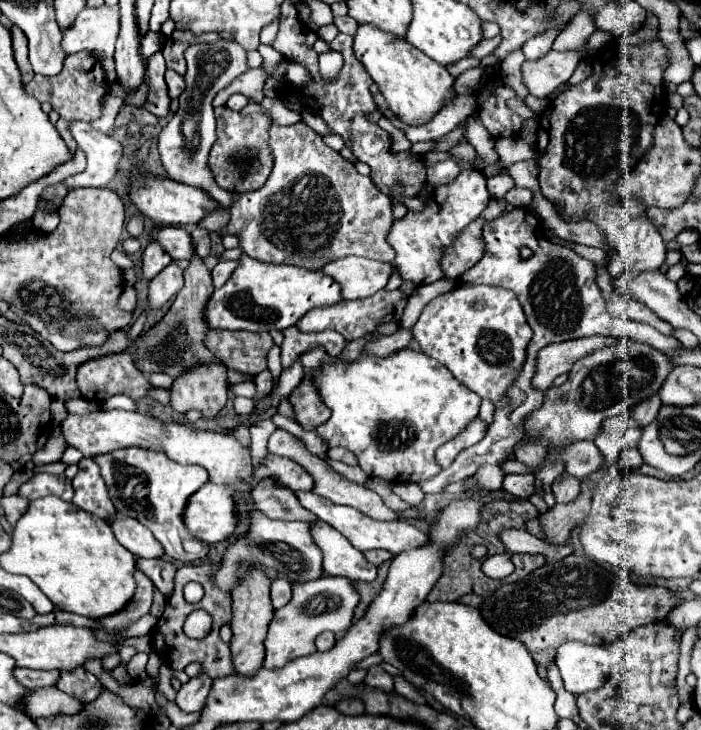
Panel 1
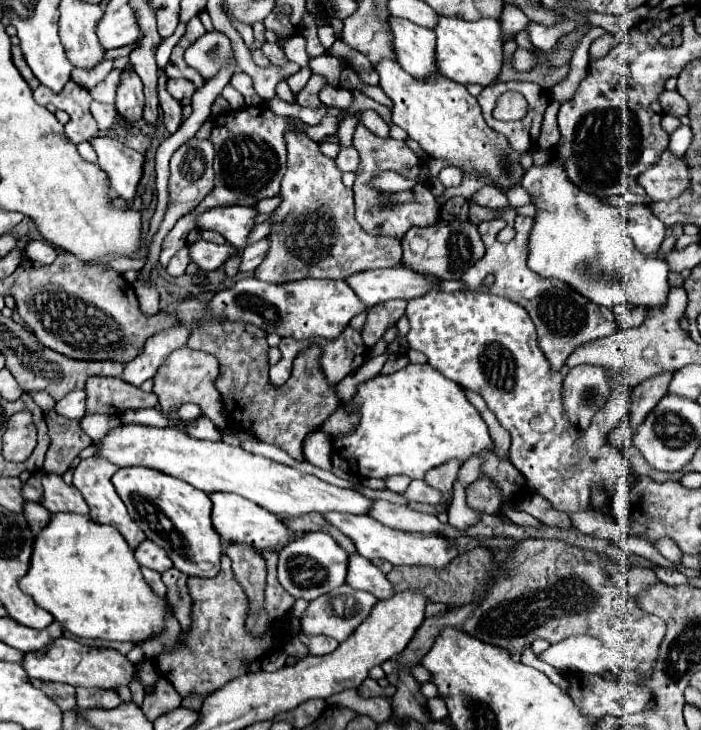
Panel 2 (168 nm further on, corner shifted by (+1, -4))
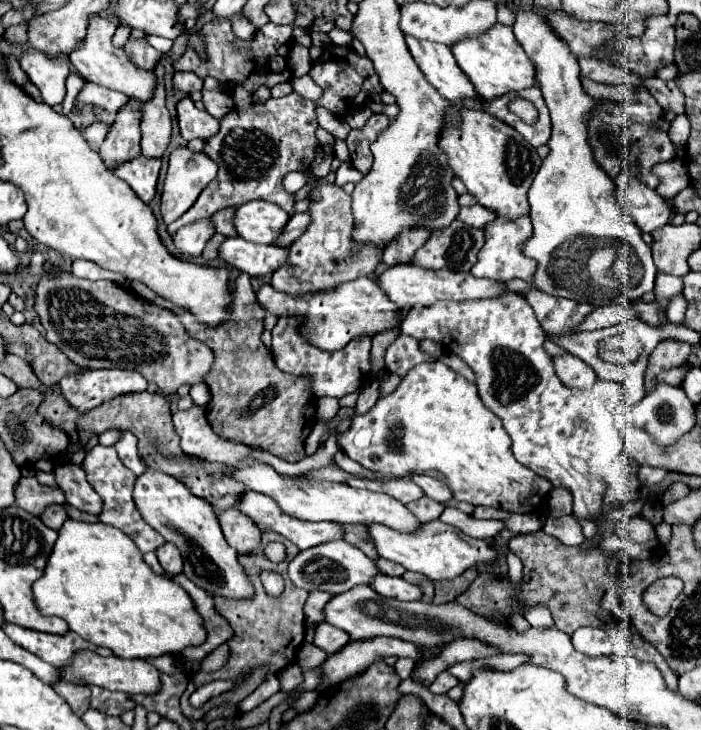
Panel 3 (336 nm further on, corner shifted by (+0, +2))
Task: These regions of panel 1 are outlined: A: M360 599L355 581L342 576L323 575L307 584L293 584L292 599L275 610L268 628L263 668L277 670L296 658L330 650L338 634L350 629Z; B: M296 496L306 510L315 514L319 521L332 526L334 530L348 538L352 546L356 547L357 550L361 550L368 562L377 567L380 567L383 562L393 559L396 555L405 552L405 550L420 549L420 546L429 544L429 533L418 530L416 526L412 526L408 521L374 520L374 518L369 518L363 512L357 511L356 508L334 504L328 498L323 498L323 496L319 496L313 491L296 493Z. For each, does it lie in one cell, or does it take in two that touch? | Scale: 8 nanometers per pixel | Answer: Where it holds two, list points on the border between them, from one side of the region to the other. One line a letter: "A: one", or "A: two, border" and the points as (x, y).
A: two, border (337, 634), (328, 630), (320, 633), (314, 641), (317, 650)
B: two, border (363, 553), (368, 549), (381, 548), (387, 550), (393, 556)

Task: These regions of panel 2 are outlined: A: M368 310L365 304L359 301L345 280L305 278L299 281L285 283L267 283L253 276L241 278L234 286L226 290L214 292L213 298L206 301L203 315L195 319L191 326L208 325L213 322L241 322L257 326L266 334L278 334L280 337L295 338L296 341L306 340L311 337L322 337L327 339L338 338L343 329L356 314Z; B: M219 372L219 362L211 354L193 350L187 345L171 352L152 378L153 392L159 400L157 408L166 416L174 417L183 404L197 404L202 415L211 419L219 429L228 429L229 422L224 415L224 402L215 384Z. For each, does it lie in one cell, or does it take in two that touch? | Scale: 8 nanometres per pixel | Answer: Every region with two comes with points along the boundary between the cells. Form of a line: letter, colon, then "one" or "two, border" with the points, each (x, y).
A: one
B: one

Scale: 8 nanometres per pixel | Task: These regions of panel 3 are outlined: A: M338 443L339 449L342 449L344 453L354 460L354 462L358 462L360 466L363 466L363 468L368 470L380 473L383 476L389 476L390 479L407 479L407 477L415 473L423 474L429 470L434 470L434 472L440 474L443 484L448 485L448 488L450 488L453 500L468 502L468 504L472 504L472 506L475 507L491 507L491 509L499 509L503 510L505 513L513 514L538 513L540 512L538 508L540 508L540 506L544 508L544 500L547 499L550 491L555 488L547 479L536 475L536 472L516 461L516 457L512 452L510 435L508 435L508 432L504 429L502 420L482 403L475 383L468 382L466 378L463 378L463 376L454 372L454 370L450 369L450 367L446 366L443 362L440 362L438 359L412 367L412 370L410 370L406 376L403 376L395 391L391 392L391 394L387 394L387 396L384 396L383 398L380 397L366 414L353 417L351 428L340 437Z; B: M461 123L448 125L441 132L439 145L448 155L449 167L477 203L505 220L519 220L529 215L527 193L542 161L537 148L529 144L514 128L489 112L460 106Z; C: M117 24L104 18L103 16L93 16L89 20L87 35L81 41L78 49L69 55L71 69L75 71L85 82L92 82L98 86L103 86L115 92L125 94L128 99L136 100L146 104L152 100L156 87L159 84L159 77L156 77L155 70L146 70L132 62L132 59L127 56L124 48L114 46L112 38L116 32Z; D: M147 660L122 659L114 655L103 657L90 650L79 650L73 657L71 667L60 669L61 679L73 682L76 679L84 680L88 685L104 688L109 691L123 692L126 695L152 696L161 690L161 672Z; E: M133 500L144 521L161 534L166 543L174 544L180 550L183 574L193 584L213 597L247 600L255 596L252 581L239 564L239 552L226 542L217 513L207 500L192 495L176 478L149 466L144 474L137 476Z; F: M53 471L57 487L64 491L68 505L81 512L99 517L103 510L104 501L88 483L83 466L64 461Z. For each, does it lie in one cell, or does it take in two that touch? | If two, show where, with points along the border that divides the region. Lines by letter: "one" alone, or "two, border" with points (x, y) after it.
A: one
B: one
C: one
D: one
E: one
F: one

